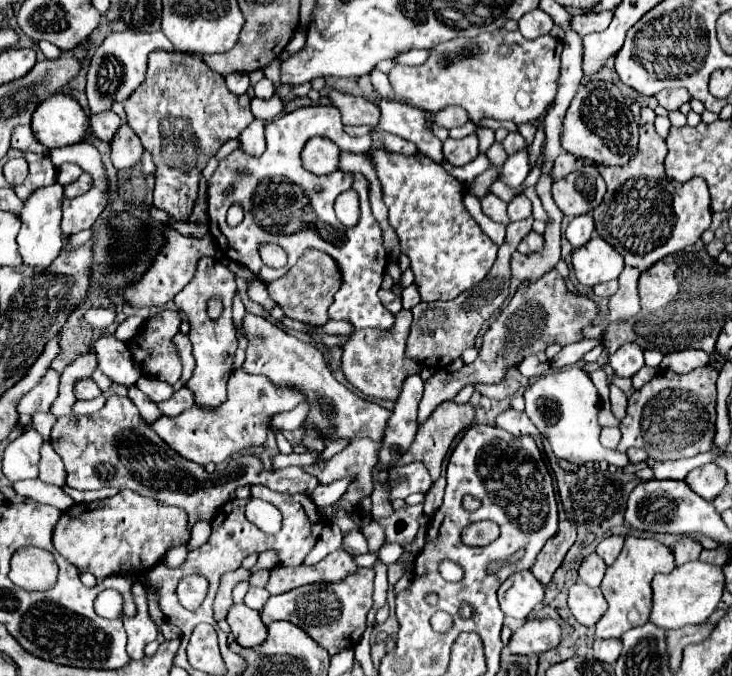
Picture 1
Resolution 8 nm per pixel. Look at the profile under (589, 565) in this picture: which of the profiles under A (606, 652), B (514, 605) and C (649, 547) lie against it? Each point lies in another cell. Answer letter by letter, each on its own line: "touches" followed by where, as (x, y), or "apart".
A: apart
B: apart
C: touches (603, 576)

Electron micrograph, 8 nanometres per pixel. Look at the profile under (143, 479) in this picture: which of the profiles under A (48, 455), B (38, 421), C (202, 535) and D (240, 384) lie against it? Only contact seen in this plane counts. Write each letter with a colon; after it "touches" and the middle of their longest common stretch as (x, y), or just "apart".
A: touches (61, 459)
B: touches (50, 430)
C: touches (200, 519)
D: touches (170, 446)

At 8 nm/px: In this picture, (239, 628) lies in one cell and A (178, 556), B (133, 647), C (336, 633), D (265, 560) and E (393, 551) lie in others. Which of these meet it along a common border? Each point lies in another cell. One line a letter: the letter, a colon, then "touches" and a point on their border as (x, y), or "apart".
A: apart
B: apart
C: touches (262, 620)
D: apart
E: apart

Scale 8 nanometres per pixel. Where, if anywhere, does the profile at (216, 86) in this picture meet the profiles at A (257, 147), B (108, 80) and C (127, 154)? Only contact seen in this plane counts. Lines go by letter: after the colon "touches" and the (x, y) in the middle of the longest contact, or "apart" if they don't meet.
A: touches (246, 127)
B: touches (161, 50)
C: touches (136, 136)

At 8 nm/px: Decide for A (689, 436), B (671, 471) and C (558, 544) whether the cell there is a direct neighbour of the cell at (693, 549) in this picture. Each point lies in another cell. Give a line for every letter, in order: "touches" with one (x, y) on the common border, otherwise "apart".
A: apart
B: apart
C: apart

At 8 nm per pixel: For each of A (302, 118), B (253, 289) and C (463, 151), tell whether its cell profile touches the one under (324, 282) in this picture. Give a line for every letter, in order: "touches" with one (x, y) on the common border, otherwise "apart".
A: touches (330, 256)
B: touches (268, 294)
C: apart

